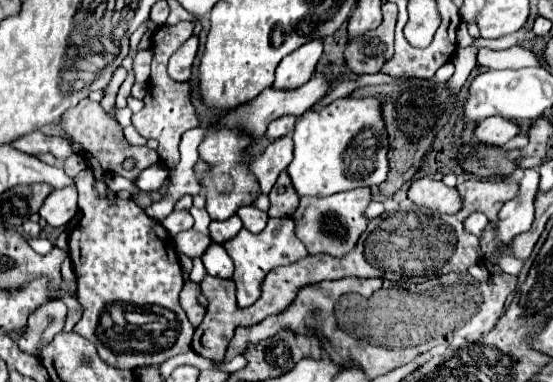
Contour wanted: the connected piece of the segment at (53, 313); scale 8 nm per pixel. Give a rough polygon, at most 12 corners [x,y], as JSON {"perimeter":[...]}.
{"perimeter":[[50,298],[28,318],[18,348],[38,354],[62,330],[66,304]]}

